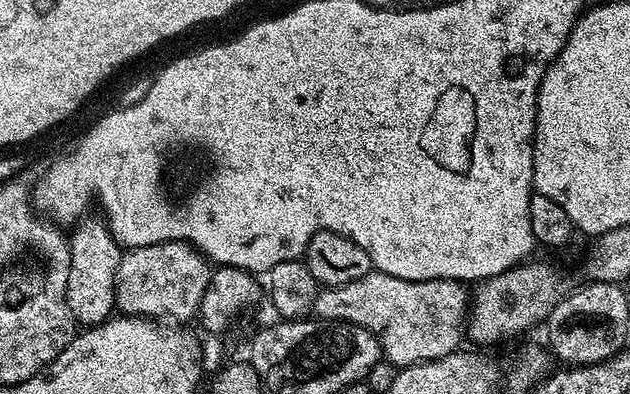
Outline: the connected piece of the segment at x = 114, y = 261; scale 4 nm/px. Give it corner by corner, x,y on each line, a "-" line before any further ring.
79,218
78,222
73,224
71,231
74,232
69,232
68,235
70,264
68,265
66,300
75,324
101,325
111,318
116,307
114,290
124,251
111,233
105,218
86,218

